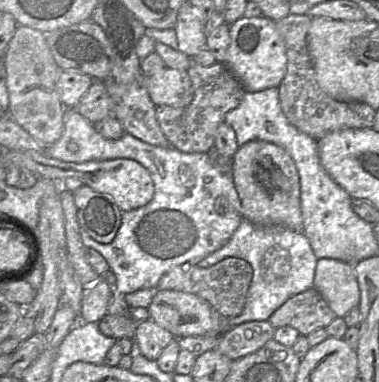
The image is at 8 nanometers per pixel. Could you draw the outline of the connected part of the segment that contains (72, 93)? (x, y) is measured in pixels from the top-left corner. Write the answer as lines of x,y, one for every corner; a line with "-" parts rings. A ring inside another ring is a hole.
60,70
56,89
65,108
76,108
94,80
87,74
74,70

